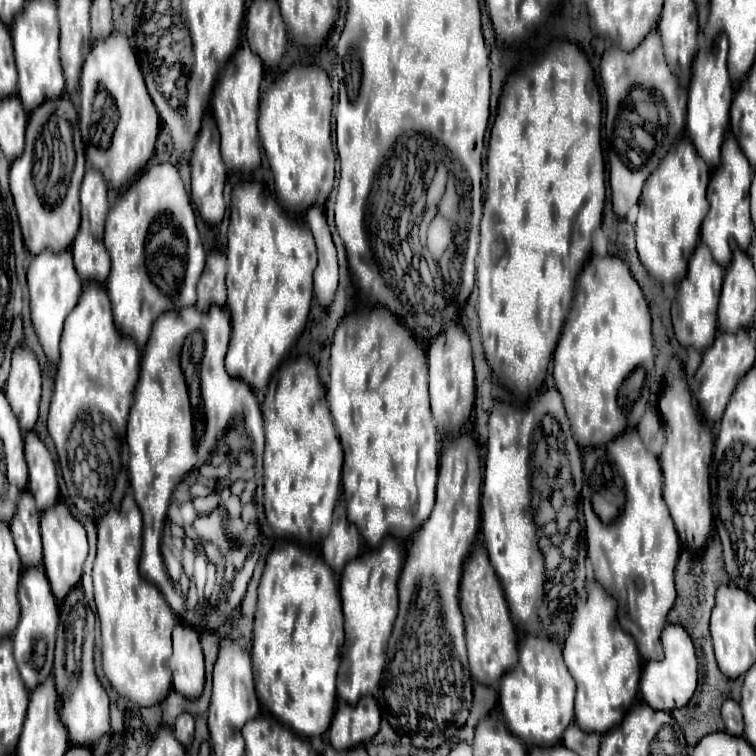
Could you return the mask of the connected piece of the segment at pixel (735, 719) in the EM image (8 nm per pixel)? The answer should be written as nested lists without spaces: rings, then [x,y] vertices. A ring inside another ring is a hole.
[[[726,700],[722,704],[722,720],[726,726],[726,732],[730,732],[732,736],[742,736],[744,728],[742,728],[742,710],[734,700]]]

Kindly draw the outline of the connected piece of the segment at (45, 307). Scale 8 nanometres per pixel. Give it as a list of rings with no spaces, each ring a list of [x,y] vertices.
[[[70,250],[62,252],[42,252],[34,256],[34,260],[28,266],[28,288],[30,288],[30,320],[34,326],[34,332],[40,340],[40,346],[48,358],[50,364],[58,364],[60,360],[60,336],[66,316],[72,312],[72,308],[78,304],[82,282],[74,270]]]

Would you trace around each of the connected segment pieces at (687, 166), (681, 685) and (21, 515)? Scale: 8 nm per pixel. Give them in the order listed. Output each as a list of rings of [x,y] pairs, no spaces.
[[[688,138],[680,140],[646,180],[636,220],[636,250],[642,266],[658,282],[680,284],[686,278],[686,264],[700,242],[700,226],[708,212],[708,182],[710,168]]]
[[[668,624],[662,634],[664,642],[664,658],[652,660],[644,666],[642,680],[640,680],[640,694],[642,700],[652,706],[654,710],[666,710],[672,712],[674,708],[682,708],[690,702],[696,684],[698,684],[698,658],[696,648],[692,644],[692,638],[688,632],[678,624]]]
[[[22,492],[14,518],[10,520],[14,544],[18,548],[22,566],[42,564],[42,540],[40,540],[40,514],[30,492]]]

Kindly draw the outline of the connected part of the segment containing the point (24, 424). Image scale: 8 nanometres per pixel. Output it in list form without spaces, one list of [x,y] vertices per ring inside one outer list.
[[[26,346],[14,350],[10,378],[4,386],[6,398],[10,400],[12,412],[18,418],[18,424],[24,432],[34,430],[38,420],[38,402],[40,402],[40,384],[42,374],[36,356]]]

